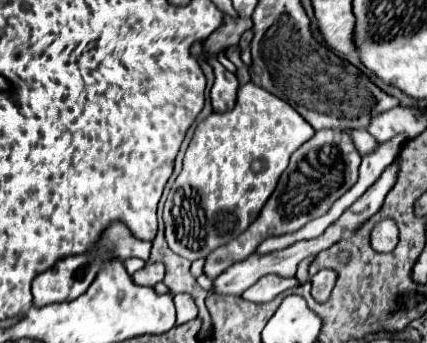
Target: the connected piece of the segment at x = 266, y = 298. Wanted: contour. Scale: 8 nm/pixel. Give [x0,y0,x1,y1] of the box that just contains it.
[243,275,299,303]

